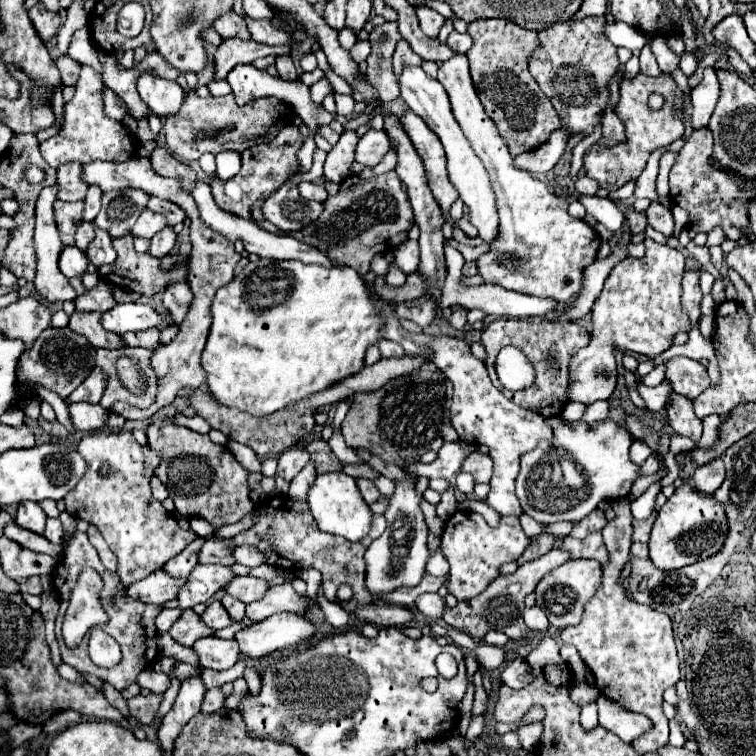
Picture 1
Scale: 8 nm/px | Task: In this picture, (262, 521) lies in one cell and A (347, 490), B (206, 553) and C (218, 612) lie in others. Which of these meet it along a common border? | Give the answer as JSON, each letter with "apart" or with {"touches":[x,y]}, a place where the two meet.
{"A":{"touches":[334,533]},"B":{"touches":[228,544]},"C":"apart"}

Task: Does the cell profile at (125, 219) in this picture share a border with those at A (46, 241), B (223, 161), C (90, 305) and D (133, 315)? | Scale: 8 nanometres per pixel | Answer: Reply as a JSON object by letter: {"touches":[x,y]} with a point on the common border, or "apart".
{"A":"apart","B":"apart","C":"apart","D":"apart"}

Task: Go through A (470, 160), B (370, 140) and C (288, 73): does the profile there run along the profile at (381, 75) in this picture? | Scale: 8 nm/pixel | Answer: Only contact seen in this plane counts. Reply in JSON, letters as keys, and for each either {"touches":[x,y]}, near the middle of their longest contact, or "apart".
{"A":{"touches":[398,85]},"B":"apart","C":"apart"}

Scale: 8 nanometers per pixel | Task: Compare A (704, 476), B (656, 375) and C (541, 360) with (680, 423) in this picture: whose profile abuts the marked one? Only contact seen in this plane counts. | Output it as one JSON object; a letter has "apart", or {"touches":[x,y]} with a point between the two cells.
{"A":"apart","B":"apart","C":"apart"}

